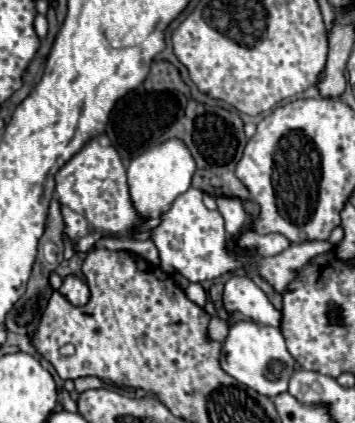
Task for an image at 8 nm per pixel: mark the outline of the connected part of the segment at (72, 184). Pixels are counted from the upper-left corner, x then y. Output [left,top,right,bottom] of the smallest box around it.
[55,135,138,251]

